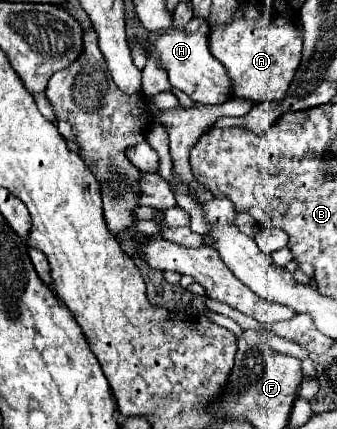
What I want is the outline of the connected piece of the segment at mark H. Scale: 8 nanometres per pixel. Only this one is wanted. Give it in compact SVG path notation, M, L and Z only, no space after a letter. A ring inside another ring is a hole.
M193 17L193 21L181 31L167 31L157 39L155 49L161 57L161 67L169 73L169 81L173 87L185 91L195 103L225 103L231 99L231 79L227 77L225 67L213 59L209 51L209 23L201 17Z

